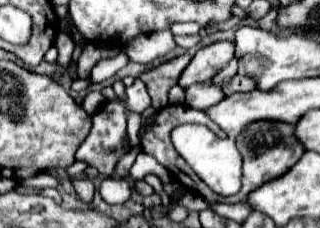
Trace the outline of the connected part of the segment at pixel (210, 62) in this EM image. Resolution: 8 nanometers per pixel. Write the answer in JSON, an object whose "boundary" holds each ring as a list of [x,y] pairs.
{"boundary":[[[227,40],[201,48],[193,56],[189,66],[183,70],[177,84],[185,90],[195,82],[205,82],[205,80],[213,78],[223,66],[227,66],[227,62],[233,58],[233,52],[235,52],[233,42],[227,42]]]}

